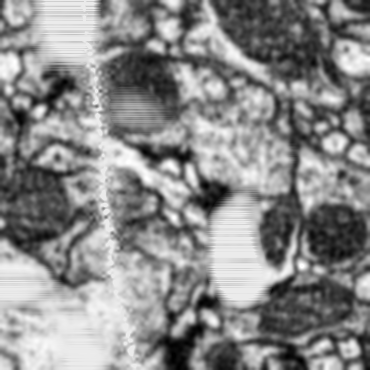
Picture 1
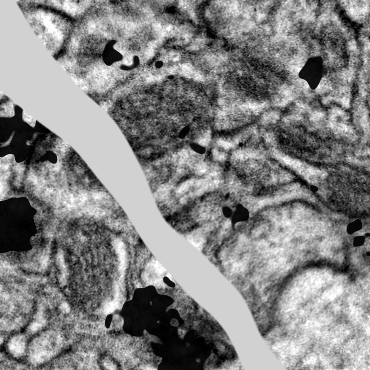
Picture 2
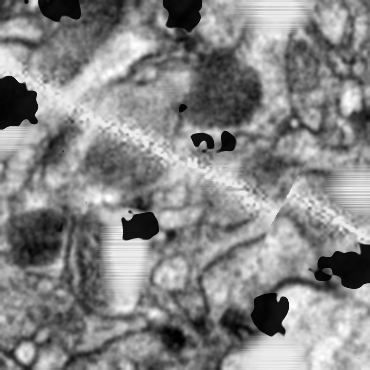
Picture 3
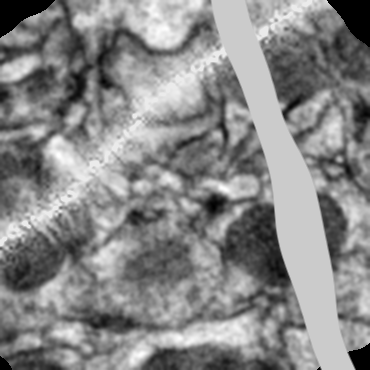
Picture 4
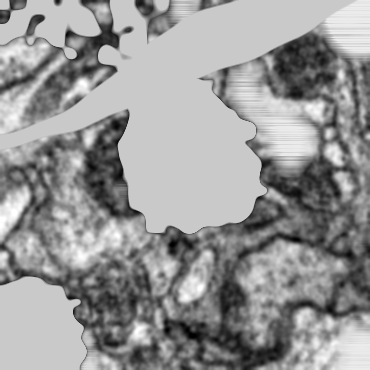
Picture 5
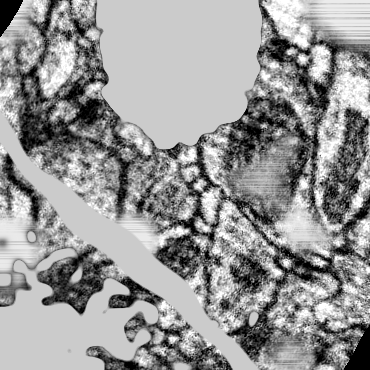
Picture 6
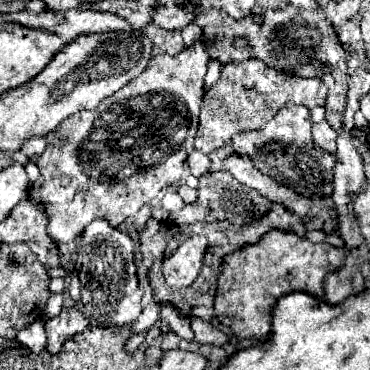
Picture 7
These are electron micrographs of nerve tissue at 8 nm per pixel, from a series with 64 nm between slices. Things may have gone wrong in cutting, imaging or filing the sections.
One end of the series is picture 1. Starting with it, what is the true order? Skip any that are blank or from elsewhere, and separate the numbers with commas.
1, 4, 3, 2, 6, 7, 5

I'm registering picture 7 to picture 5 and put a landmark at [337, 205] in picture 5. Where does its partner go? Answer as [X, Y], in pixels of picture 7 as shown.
[331, 192]

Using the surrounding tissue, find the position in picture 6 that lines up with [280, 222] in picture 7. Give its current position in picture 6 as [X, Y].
[92, 257]

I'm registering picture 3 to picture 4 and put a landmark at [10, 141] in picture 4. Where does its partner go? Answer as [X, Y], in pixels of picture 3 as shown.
[93, 335]

